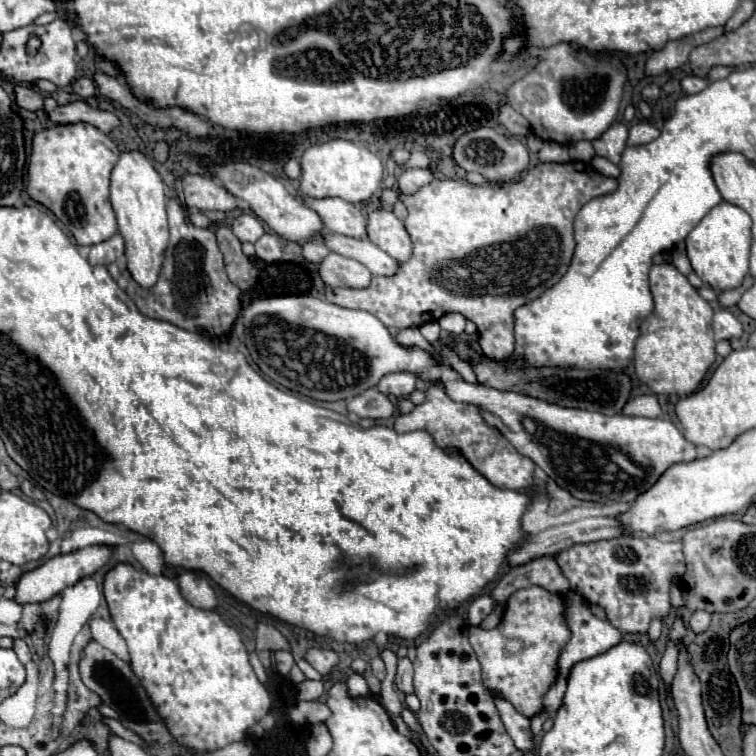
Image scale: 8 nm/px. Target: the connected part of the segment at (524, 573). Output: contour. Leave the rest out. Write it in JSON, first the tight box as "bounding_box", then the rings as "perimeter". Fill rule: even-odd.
{"bounding_box":[491,556,569,604],"perimeter":[[[539,556],[521,566],[515,566],[507,576],[497,582],[491,594],[499,604],[503,604],[513,592],[533,584],[557,594],[565,594],[569,590],[569,580],[563,576],[557,560],[553,556]]]}

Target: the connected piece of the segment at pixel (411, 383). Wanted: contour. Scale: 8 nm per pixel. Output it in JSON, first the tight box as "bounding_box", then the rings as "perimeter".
{"bounding_box":[377,372,417,398],"perimeter":[[[397,372],[397,374],[385,376],[377,384],[377,390],[383,392],[385,396],[391,394],[395,398],[405,398],[405,396],[409,396],[415,390],[415,382],[417,382],[415,374],[411,374],[411,372]]]}

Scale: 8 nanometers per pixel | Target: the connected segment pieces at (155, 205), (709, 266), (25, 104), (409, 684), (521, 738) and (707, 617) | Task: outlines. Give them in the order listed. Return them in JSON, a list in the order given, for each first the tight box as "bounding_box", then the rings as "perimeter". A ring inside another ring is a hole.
[{"bounding_box":[111,152,169,288],"perimeter":[[[123,152],[111,172],[111,206],[119,222],[119,234],[125,240],[127,272],[141,288],[151,288],[157,282],[169,230],[165,212],[165,184],[153,164],[141,152]]]},{"bounding_box":[687,202,751,292],"perimeter":[[[729,202],[717,204],[687,236],[687,256],[697,276],[709,284],[715,292],[731,290],[741,286],[749,272],[749,250],[751,250],[751,218],[749,214]]]},{"bounding_box":[15,84,45,112],"perimeter":[[[17,84],[17,96],[15,96],[15,100],[17,100],[17,104],[19,104],[21,108],[37,112],[37,110],[43,108],[45,96],[43,96],[39,90],[33,90],[33,88],[29,88],[29,86]]]},{"bounding_box":[395,658,413,694],"perimeter":[[[401,658],[397,664],[397,678],[395,678],[397,688],[403,694],[411,694],[413,692],[413,664],[409,658]]]},{"bounding_box":[495,698,535,754],"perimeter":[[[495,698],[495,704],[497,704],[497,710],[499,710],[501,720],[505,724],[505,730],[513,738],[517,750],[527,754],[533,748],[533,744],[535,744],[535,736],[531,732],[529,718],[521,716],[509,702],[505,702],[501,698]]]},{"bounding_box":[689,610,711,634],"perimeter":[[[697,610],[697,612],[691,616],[689,626],[691,626],[691,630],[693,630],[695,634],[699,634],[699,632],[705,632],[705,630],[709,628],[709,622],[711,622],[711,614],[705,612],[705,610]]]}]

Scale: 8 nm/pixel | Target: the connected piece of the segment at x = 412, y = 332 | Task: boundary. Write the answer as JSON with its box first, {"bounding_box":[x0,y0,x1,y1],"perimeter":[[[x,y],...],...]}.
{"bounding_box":[395,328,439,352],"perimeter":[[[407,328],[407,330],[401,330],[397,336],[395,336],[395,340],[399,342],[399,344],[403,344],[403,346],[419,346],[419,348],[423,348],[423,350],[429,350],[429,352],[439,352],[433,344],[429,344],[421,334],[419,334],[419,330],[417,328]]]}

